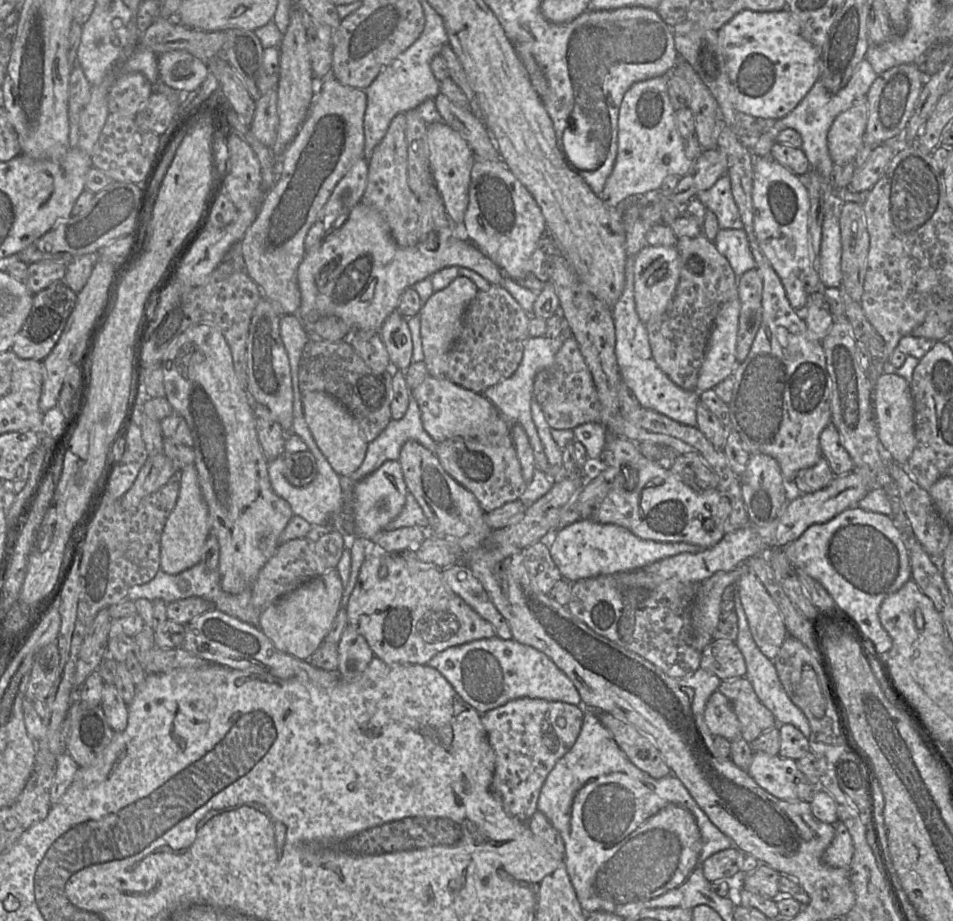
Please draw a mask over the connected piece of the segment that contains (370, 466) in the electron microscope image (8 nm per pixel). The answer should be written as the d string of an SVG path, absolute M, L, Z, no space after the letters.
M410 394L405 415L398 420L391 419L384 430L368 444L360 467L353 473L340 477L341 487L346 498L346 510L350 516L353 489L360 480L373 473L384 462L398 460L402 446L409 440L416 441L427 449L430 448L430 443L434 440L425 431L422 423L422 428L420 427L417 410L419 410L418 403Z

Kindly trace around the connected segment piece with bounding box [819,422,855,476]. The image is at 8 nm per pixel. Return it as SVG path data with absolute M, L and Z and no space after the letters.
M832 422L821 432L819 446L835 476L845 475L855 469L850 455L843 446L840 434Z

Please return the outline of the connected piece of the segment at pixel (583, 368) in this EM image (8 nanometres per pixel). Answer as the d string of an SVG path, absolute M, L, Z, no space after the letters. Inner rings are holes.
M570 335L557 352L553 364L548 368L544 382L544 402L541 405L545 420L552 429L574 429L584 423L601 424L601 404L591 372L581 354L574 336Z

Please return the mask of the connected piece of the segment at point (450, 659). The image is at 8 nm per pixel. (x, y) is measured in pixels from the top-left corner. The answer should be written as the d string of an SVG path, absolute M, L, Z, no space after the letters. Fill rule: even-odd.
M498 636L451 646L434 655L427 663L437 669L458 695L481 714L518 698L537 698L581 705L572 681L543 652Z

